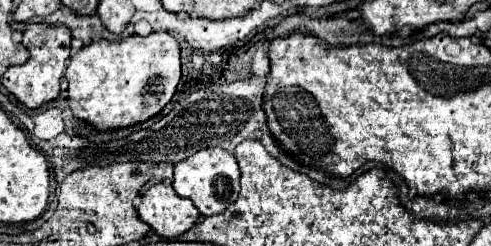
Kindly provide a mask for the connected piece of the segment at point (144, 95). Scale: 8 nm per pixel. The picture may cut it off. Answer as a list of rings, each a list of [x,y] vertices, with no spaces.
[[[165,31],[149,37],[131,35],[117,43],[93,41],[69,59],[65,79],[69,83],[67,101],[77,119],[101,131],[129,127],[157,115],[171,101],[181,79],[179,43]]]

